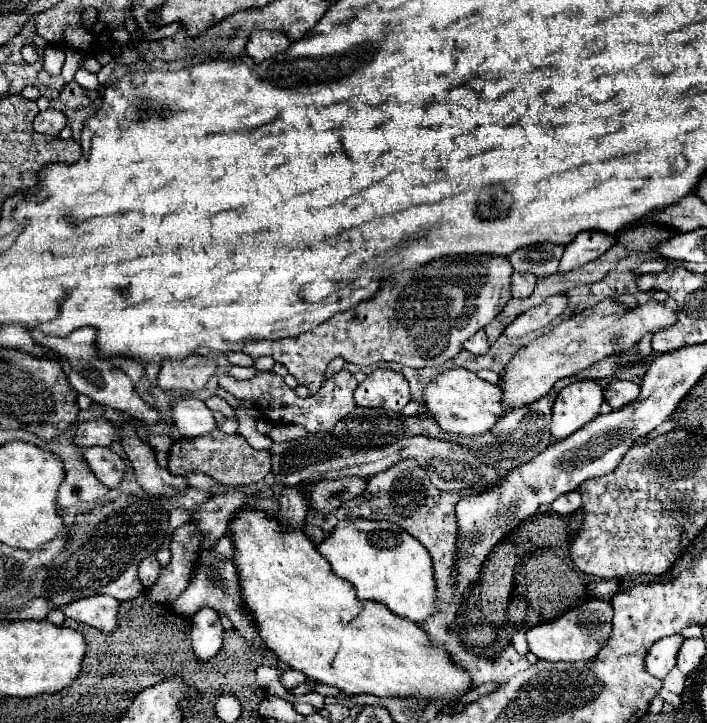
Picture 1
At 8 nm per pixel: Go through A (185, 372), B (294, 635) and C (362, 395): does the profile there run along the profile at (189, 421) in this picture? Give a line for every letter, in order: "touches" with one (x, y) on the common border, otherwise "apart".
A: touches (184, 395)
B: apart
C: apart

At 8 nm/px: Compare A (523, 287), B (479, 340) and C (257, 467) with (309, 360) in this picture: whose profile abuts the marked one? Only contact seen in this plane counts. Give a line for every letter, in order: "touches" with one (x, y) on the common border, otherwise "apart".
A: touches (510, 284)
B: touches (471, 336)
C: apart

